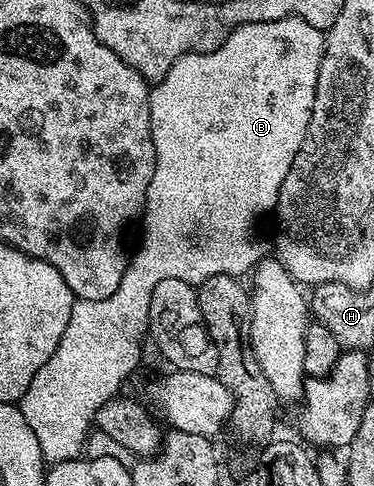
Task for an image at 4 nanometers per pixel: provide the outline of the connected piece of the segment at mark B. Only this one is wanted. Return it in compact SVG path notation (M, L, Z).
M288 16L282 20L271 22L255 22L254 24L241 24L233 29L214 52L188 52L183 54L167 70L167 74L161 80L152 85L149 93L149 113L151 114L151 138L155 142L155 174L151 174L151 186L147 186L147 198L145 199L145 214L141 232L141 249L128 257L123 282L119 282L119 290L111 294L106 300L79 300L74 299L71 306L71 319L67 322L67 330L63 330L63 338L59 338L59 346L55 346L55 354L43 362L43 370L31 378L31 386L27 386L27 394L19 401L19 407L23 418L27 418L27 426L35 430L35 438L39 438L39 450L45 455L49 464L58 464L68 460L78 459L81 452L86 448L87 458L101 458L107 456L122 462L125 467L131 468L136 464L137 458L133 452L108 437L102 431L92 429L97 419L98 410L106 402L118 395L121 383L132 374L141 360L141 339L146 339L149 330L149 307L151 306L151 293L155 286L163 282L163 278L183 278L190 284L197 286L209 276L235 276L238 278L252 273L258 262L263 258L261 244L257 241L257 223L265 215L272 213L277 206L277 195L283 186L283 178L287 178L287 170L291 170L291 162L299 154L299 150L305 144L305 137L309 134L309 123L315 106L315 90L319 76L319 62L325 53L325 36L322 29L311 26L311 22L303 22L297 16Z

